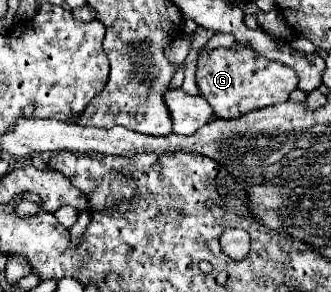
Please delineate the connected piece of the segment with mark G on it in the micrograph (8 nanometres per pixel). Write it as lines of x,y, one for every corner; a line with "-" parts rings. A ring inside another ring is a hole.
234,46
232,48
214,48
204,50
198,56
196,68
196,86
200,94
208,100
214,110
214,116
220,118
240,118
246,112
266,108
272,104
280,104
288,100
288,94
296,88
298,76
292,68
268,62
266,58
256,56
250,46

